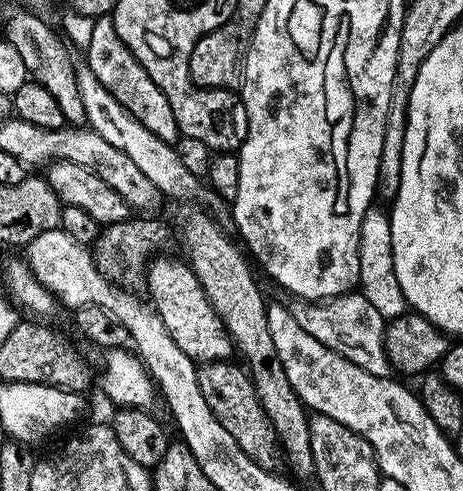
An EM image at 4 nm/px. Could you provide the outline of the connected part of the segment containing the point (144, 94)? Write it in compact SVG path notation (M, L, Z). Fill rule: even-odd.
M110 16L96 19L89 46L85 49L85 63L89 70L93 70L93 74L97 74L97 82L101 82L101 86L105 86L105 90L109 90L109 94L113 94L117 102L121 102L121 106L128 108L133 118L137 118L137 122L145 126L145 130L153 130L153 134L157 134L157 138L161 138L166 144L174 144L179 139L181 133L177 118L173 118L173 110L169 110L169 98L161 94L157 82L149 78L145 66L141 66L129 46L121 42L117 26L113 26Z

